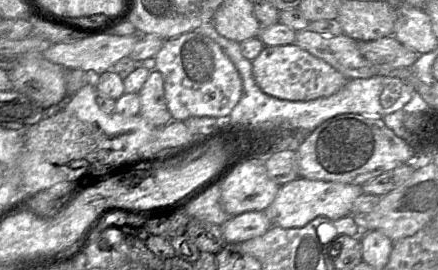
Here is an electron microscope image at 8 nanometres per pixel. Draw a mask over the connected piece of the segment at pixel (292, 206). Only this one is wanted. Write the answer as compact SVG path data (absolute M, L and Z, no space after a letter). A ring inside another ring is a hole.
M298 177L280 186L272 203L272 219L283 228L302 227L321 216L338 219L351 213L354 200L362 193L361 185Z

